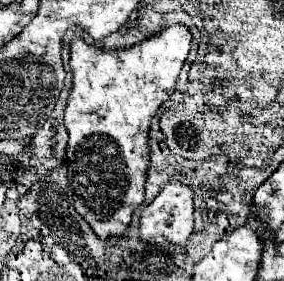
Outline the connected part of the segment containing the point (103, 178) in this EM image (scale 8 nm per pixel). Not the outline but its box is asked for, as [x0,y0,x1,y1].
[64,24,192,240]

